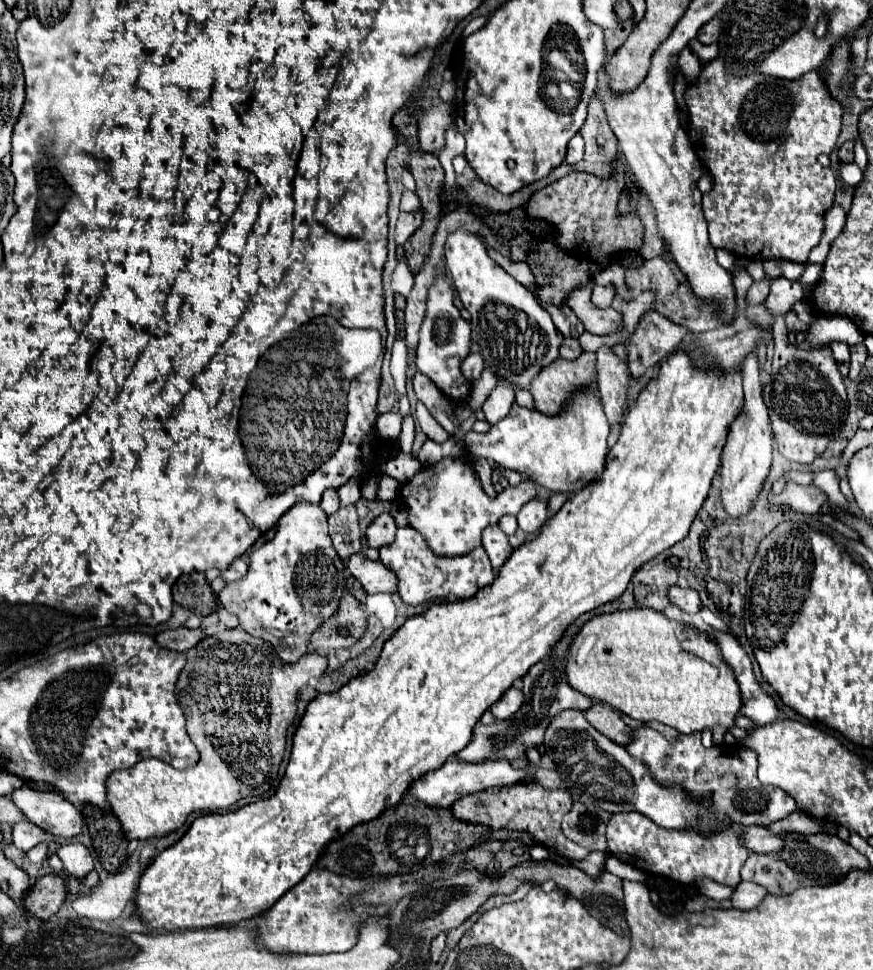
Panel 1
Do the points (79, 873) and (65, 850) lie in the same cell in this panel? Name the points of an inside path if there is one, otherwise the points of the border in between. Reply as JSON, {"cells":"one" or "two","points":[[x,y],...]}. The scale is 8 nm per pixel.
{"cells":"one","points":[[78,859]]}

